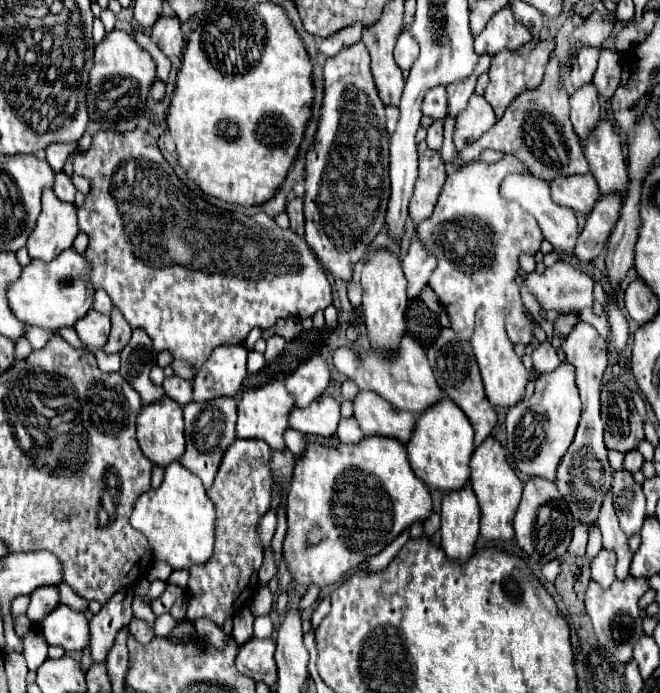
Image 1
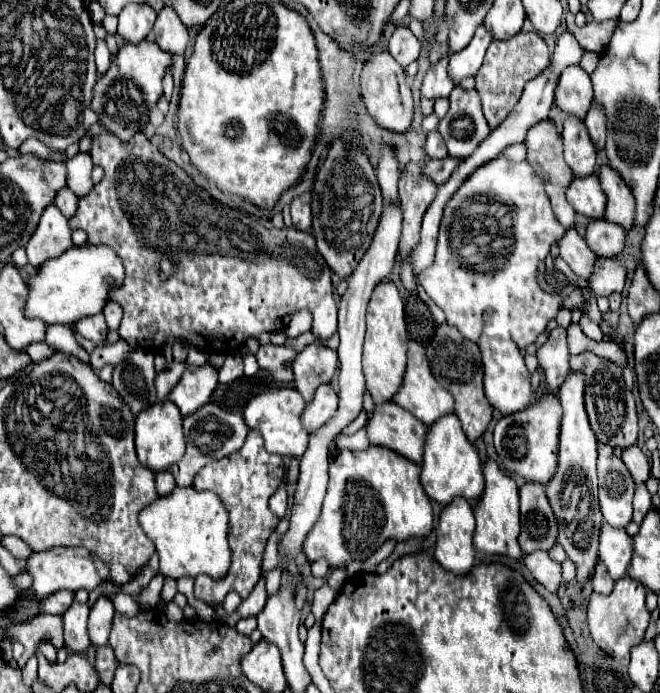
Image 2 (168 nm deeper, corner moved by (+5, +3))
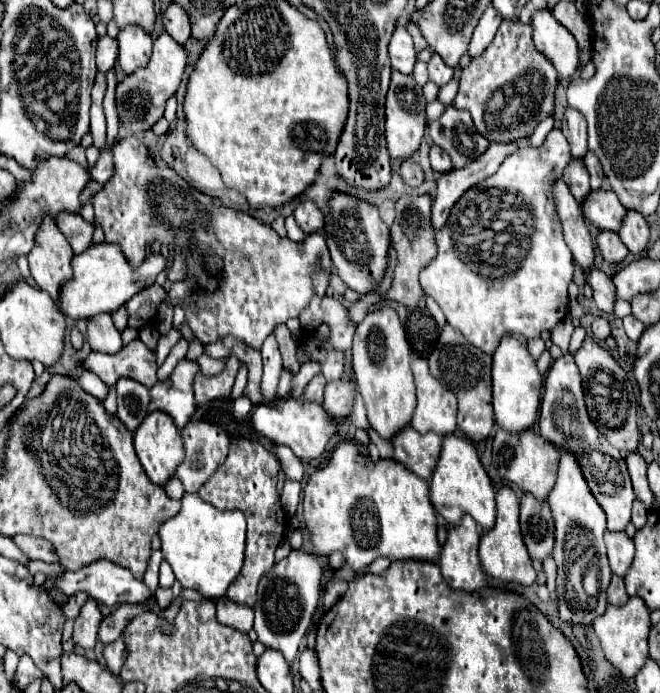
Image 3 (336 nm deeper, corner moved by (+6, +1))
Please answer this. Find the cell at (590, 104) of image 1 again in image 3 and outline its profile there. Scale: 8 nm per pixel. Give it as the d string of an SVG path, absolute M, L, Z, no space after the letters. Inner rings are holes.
M571 158L569 166L563 172L563 178L565 178L567 186L571 188L575 200L581 204L583 202L581 198L585 198L591 192L591 186L589 186L589 170L583 164L583 160L581 158Z

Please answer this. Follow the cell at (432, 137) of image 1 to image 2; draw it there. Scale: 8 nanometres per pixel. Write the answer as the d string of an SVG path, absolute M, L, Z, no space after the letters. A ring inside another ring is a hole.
M430 132L428 134L428 142L426 142L426 154L430 158L446 158L448 152L446 152L446 144L442 140L442 136L438 132Z

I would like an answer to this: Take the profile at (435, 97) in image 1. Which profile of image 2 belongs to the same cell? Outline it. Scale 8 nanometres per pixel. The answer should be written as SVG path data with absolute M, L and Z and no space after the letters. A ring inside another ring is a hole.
M444 56L434 66L428 68L424 76L424 84L422 84L422 96L432 100L446 98L452 88L454 88L454 82L448 76L448 58Z

